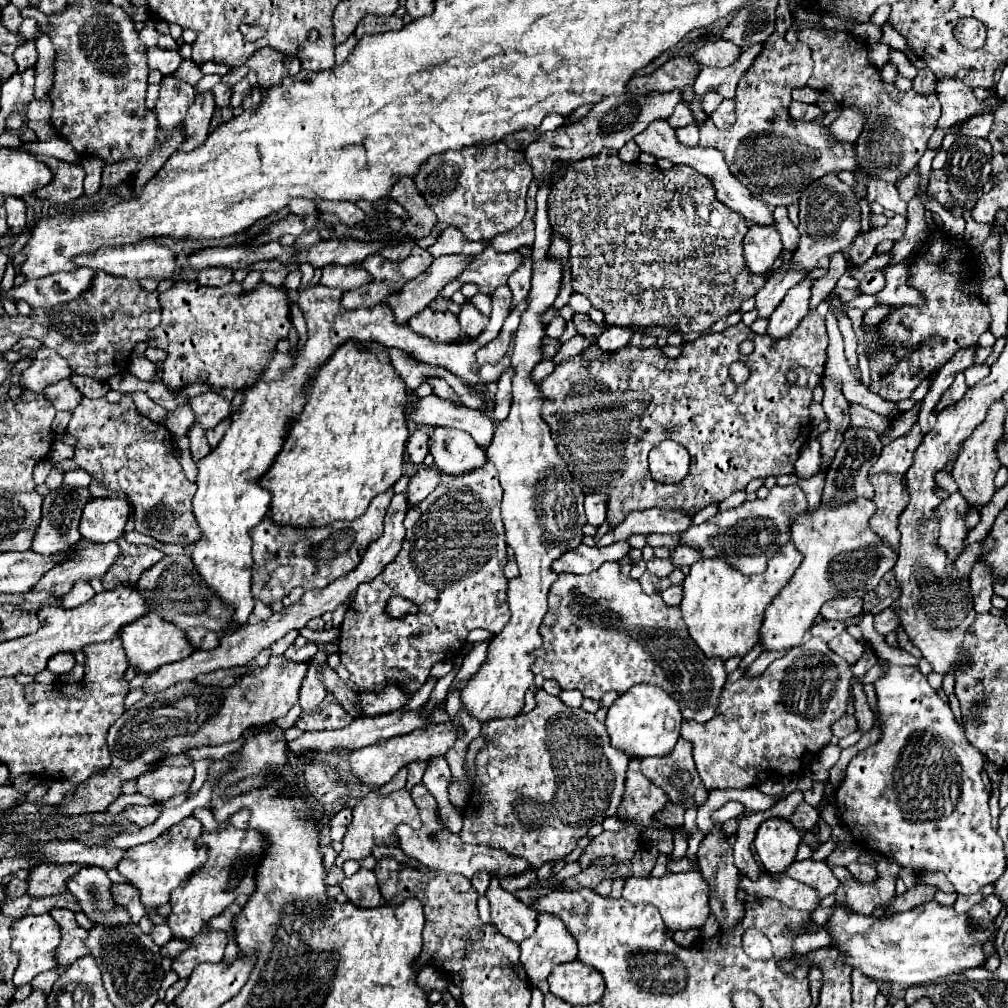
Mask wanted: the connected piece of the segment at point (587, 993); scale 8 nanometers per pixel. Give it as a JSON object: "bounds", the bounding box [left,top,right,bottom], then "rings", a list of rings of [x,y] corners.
{"bounds":[549,960,605,1006],"rings":[[[579,960],[561,964],[549,974],[549,990],[571,1006],[599,1002],[605,992],[603,976]]]}

